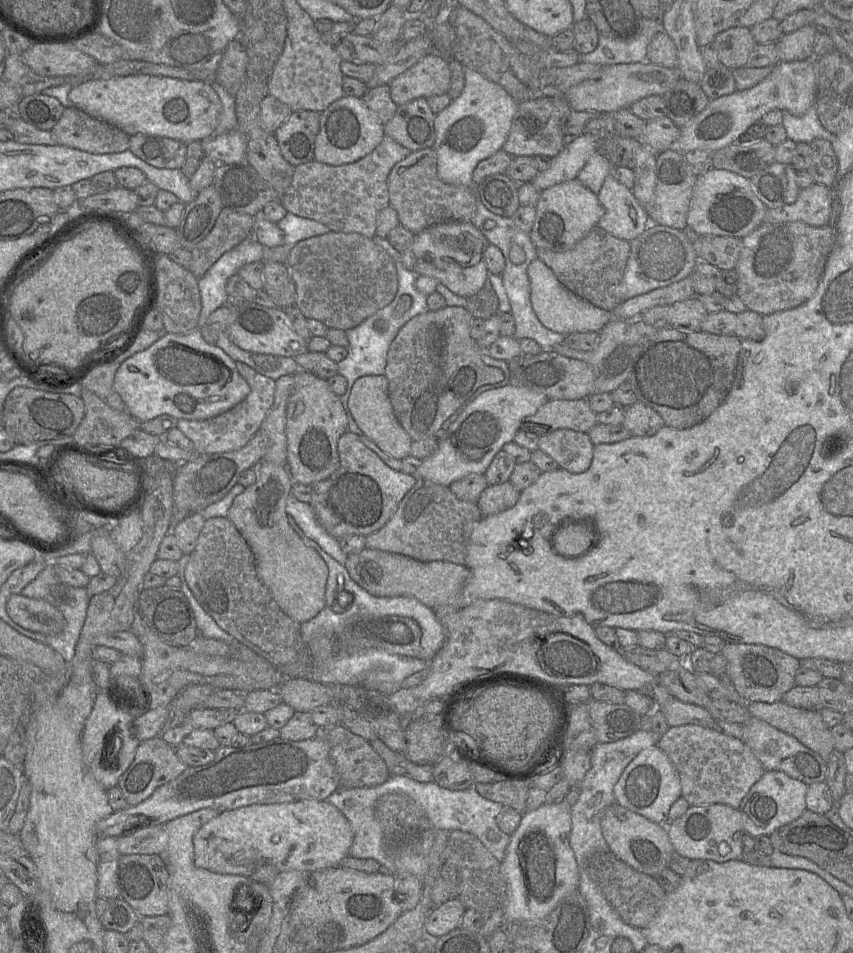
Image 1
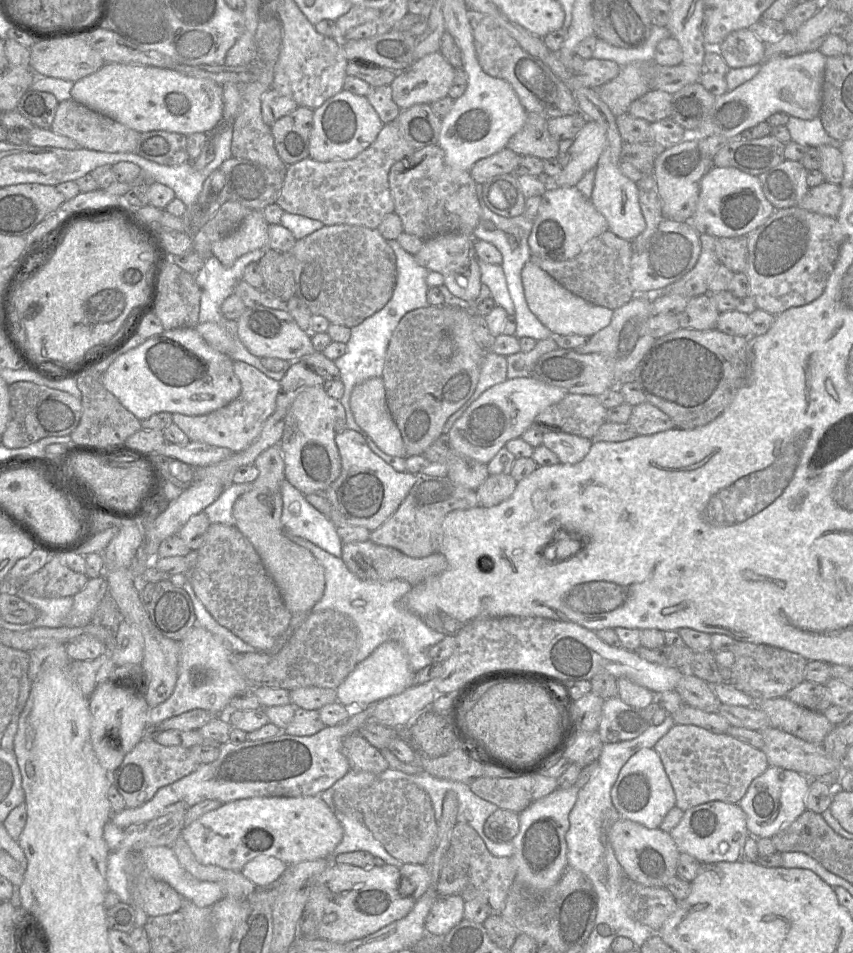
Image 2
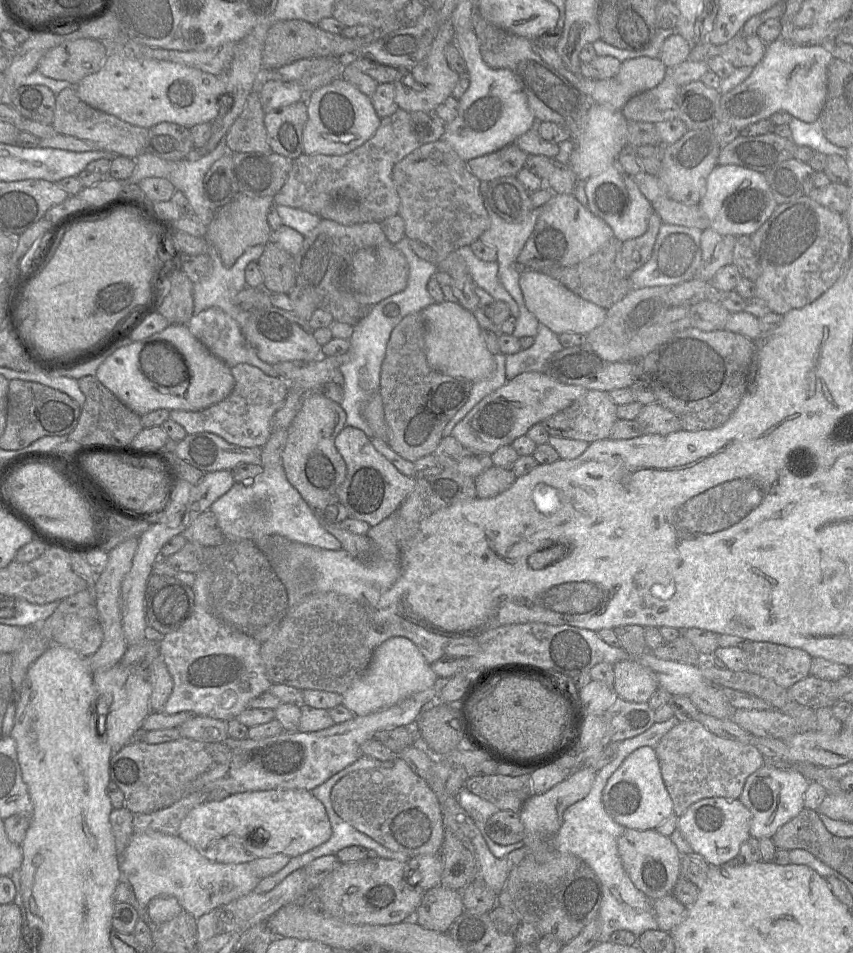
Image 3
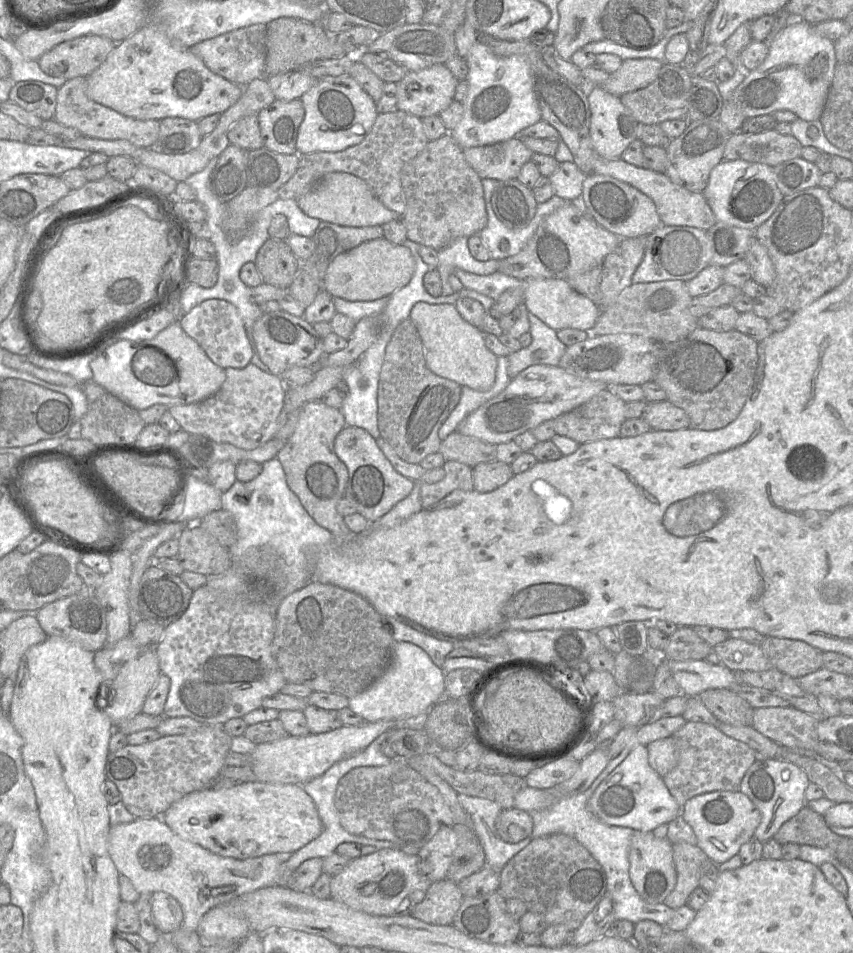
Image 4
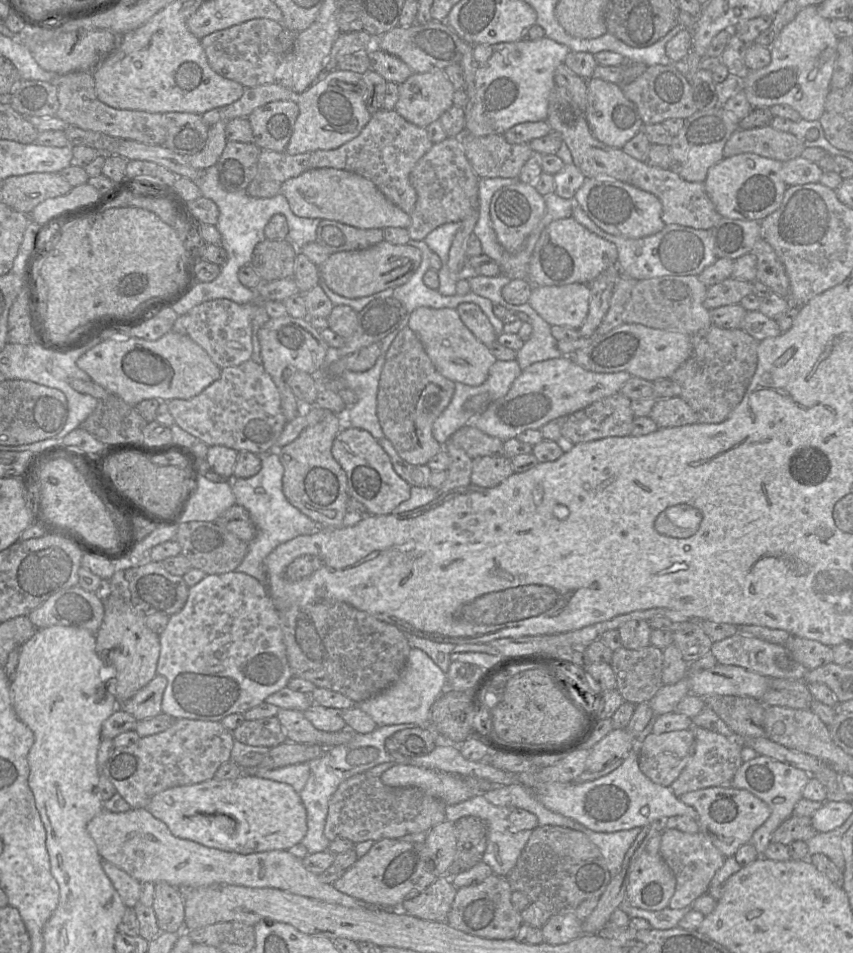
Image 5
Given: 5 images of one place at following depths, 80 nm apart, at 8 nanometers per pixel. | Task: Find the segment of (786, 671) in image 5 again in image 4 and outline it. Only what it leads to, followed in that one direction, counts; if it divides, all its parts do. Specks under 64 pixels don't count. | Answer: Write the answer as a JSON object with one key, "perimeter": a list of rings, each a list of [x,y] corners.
{"perimeter":[[[729,637],[714,646],[713,651],[722,661],[721,664],[734,672],[766,671],[773,668],[760,645],[740,638]]]}

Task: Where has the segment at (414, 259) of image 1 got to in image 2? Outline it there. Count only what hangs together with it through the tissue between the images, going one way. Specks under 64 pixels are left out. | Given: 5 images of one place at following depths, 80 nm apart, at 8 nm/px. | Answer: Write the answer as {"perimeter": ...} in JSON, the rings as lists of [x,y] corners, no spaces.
{"perimeter":[[[447,233],[423,240],[423,246],[414,256],[416,262],[443,275],[444,285],[448,290],[466,301],[474,301],[480,293],[481,272],[474,249],[474,238],[463,233]]]}

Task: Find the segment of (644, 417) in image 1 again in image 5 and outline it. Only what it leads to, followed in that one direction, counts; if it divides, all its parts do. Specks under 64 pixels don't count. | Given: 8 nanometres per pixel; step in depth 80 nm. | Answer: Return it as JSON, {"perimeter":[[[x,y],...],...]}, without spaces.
{"perimeter":[[[681,397],[658,399],[649,417],[659,428],[678,427],[697,423],[693,409]]]}

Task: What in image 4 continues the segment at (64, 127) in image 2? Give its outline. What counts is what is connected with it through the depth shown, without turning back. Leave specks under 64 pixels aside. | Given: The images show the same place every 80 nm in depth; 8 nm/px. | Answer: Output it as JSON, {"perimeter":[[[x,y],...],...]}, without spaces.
{"perimeter":[[[79,76],[66,80],[58,88],[54,120],[59,124],[77,129],[81,135],[91,138],[128,140],[141,148],[149,148],[158,138],[160,120],[139,120],[125,116],[109,107],[99,104],[86,93],[87,77]]]}

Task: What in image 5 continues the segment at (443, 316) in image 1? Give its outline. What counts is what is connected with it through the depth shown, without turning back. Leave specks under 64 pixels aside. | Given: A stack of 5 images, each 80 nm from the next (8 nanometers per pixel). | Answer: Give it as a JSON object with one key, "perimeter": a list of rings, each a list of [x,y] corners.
{"perimeter":[[[409,326],[402,328],[386,353],[377,396],[380,426],[402,459],[425,465],[441,451],[443,445],[433,436],[433,423],[449,405],[454,391],[455,382],[436,370],[414,331]]]}

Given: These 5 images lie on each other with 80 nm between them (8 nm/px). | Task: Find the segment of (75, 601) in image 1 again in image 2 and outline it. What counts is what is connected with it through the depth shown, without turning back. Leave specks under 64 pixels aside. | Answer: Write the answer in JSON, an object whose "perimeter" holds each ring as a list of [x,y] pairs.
{"perimeter":[[[18,590],[18,591],[17,591],[17,593],[16,593],[16,595],[17,595],[17,596],[18,596],[18,597],[19,597],[19,598],[21,598],[21,599],[23,599],[23,600],[24,600],[24,601],[26,601],[26,602],[28,602],[28,603],[29,603],[29,604],[31,604],[31,605],[32,605],[32,606],[34,606],[34,607],[35,607],[35,608],[36,608],[36,609],[37,609],[37,611],[38,611],[38,616],[37,616],[37,618],[36,618],[36,619],[35,619],[35,620],[34,620],[34,621],[32,621],[32,622],[30,622],[30,623],[25,623],[25,624],[18,624],[18,625],[26,625],[26,624],[33,624],[33,628],[37,628],[37,627],[48,627],[48,628],[58,628],[58,627],[61,627],[61,626],[62,626],[62,625],[63,625],[63,624],[64,624],[64,619],[65,619],[65,618],[66,618],[66,617],[67,617],[67,616],[68,616],[68,614],[69,614],[69,613],[70,613],[70,611],[71,611],[71,608],[72,608],[72,605],[73,605],[73,597],[71,597],[71,596],[67,596],[67,597],[59,597],[59,598],[41,598],[41,597],[36,597],[36,596],[34,596],[34,595],[31,595],[31,594],[29,594],[29,593],[26,593],[26,592],[25,592],[25,591],[22,591],[22,590]]]}

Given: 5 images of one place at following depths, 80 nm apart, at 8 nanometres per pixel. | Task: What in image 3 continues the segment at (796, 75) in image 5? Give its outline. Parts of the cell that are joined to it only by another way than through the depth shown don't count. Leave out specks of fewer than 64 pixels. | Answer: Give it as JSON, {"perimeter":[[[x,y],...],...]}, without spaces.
{"perimeter":[[[779,38],[766,43],[762,60],[742,83],[722,94],[717,109],[717,121],[741,130],[778,112],[785,111],[806,123],[819,119],[827,96],[827,72],[833,59],[822,45],[794,45]]]}

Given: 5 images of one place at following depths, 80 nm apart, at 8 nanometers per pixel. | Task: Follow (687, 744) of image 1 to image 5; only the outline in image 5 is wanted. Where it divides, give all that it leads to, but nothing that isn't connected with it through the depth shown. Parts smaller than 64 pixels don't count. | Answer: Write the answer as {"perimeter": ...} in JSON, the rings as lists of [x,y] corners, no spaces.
{"perimeter":[[[693,726],[695,739],[694,752],[678,778],[670,785],[676,797],[710,787],[731,787],[732,780],[744,763],[741,757],[743,748],[740,738],[728,738],[708,729]]]}

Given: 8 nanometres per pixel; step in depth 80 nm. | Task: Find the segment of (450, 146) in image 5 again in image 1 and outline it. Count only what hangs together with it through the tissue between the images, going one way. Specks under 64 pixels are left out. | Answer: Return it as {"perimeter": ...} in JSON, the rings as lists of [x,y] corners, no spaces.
{"perimeter":[[[432,147],[411,152],[393,166],[388,176],[388,193],[400,224],[413,234],[442,222],[469,222],[476,210],[474,186],[447,183],[438,177],[437,156]]]}

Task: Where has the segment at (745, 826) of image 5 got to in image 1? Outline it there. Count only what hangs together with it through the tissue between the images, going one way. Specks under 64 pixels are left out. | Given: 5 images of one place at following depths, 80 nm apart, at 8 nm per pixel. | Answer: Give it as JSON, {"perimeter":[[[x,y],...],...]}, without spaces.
{"perimeter":[[[726,804],[690,806],[683,816],[667,827],[675,852],[690,860],[713,860],[723,863],[742,859],[744,829],[739,809]]]}

